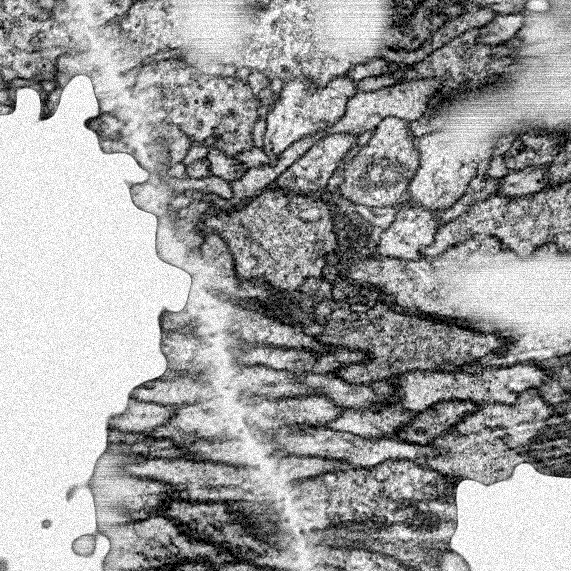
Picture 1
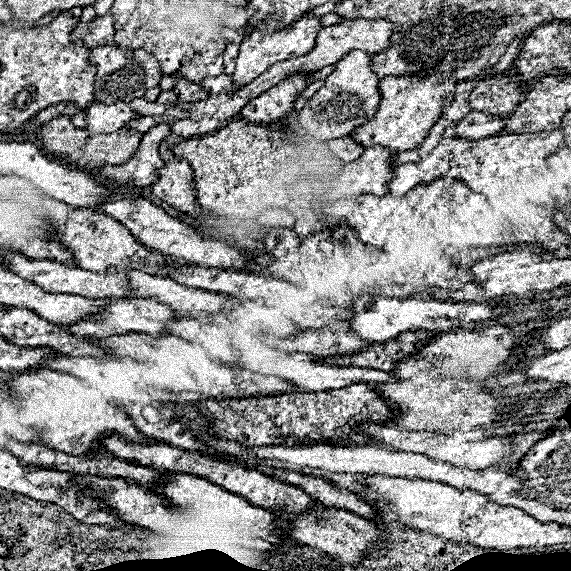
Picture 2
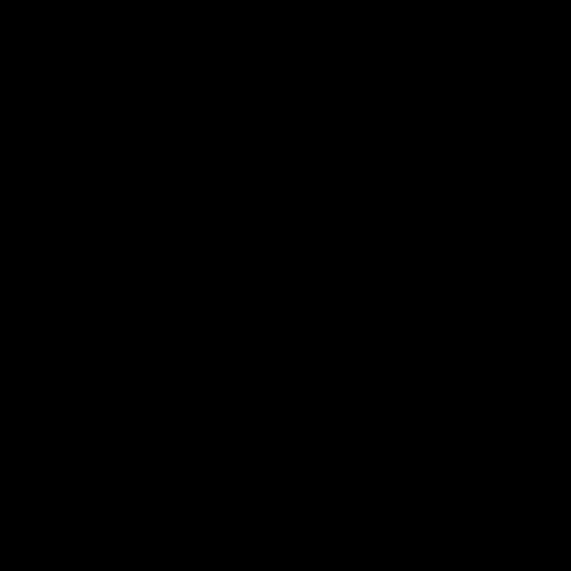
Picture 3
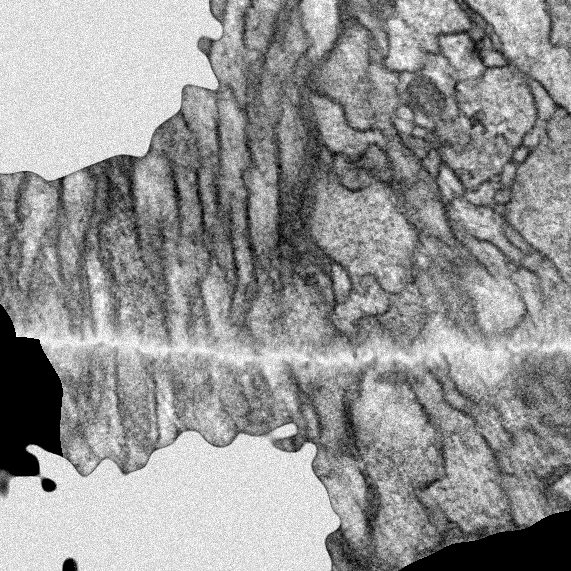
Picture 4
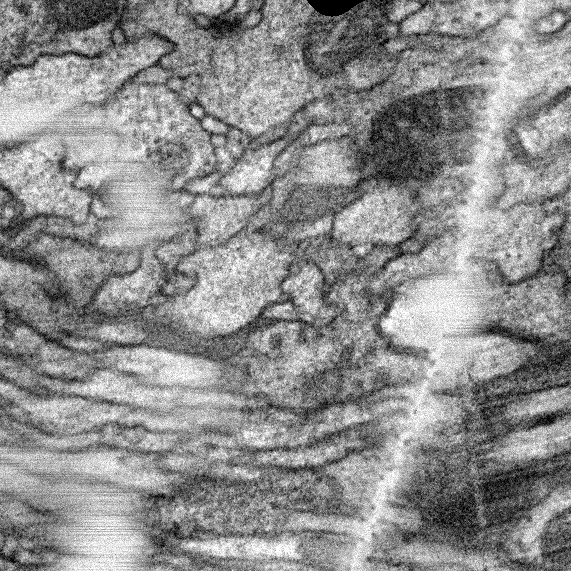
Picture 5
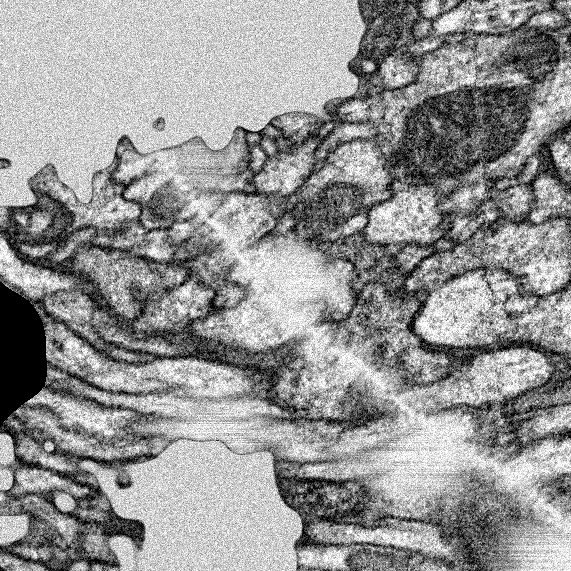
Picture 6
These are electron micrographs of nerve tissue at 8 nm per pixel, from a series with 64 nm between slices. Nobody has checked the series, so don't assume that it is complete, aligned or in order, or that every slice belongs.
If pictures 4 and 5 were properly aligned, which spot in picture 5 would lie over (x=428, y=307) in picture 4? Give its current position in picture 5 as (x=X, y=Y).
(x=326, y=230)

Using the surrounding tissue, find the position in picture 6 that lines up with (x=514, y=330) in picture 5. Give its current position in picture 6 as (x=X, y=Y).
(x=543, y=343)

